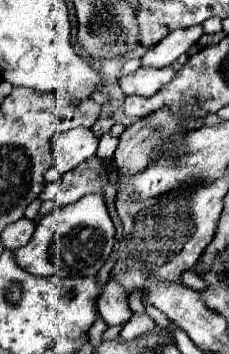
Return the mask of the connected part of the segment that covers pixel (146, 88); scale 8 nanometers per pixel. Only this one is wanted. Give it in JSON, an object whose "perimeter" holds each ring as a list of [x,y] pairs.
{"perimeter":[[[187,54],[179,56],[175,62],[171,62],[169,66],[163,66],[163,68],[141,66],[137,72],[117,78],[117,84],[121,86],[123,94],[151,96],[151,94],[155,94],[155,90],[159,90],[159,86],[163,86],[163,82],[169,82],[175,76],[175,70],[179,70],[179,66],[183,66],[185,60],[187,60]]]}

